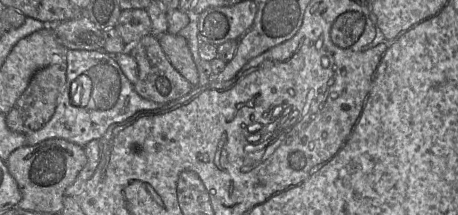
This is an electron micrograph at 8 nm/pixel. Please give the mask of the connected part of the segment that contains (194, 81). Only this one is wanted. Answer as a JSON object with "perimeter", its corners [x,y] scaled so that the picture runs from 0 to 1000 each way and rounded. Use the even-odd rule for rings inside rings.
{"perimeter":[[[367,149],[341,167],[376,307],[419,400],[428,400],[434,381],[430,302],[419,270],[406,181]]]}

